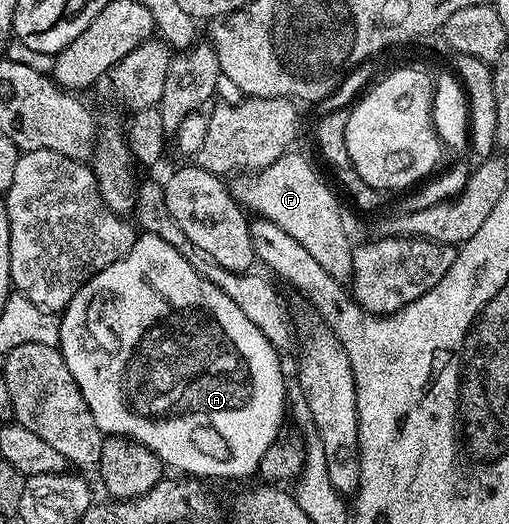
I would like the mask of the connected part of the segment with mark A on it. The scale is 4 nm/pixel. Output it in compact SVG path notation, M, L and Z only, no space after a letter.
M143 232L136 235L133 246L129 250L129 254L125 254L125 258L121 258L117 262L113 262L113 266L105 266L105 270L101 270L93 278L89 278L89 282L85 282L81 286L81 290L77 290L77 294L73 294L73 298L68 302L67 307L63 309L59 319L59 343L57 345L59 352L63 355L65 366L69 368L69 373L73 376L73 382L80 388L81 396L85 400L86 406L89 408L90 414L93 416L93 422L99 427L100 431L109 436L128 436L130 440L136 440L144 444L149 450L153 450L153 454L157 454L157 458L161 458L161 462L168 469L176 468L176 473L186 474L191 478L208 478L207 476L220 476L223 480L231 480L234 476L255 476L259 471L259 464L265 458L265 454L276 440L280 439L281 431L279 427L283 424L283 411L288 411L289 400L287 404L287 384L283 381L283 368L279 365L280 349L275 348L269 342L269 338L265 338L265 334L261 334L261 330L257 330L257 326L253 326L253 322L249 322L249 318L245 318L245 313L241 311L241 306L237 306L237 302L233 302L233 298L229 298L229 294L225 294L217 286L213 286L213 282L209 282L201 274L197 274L197 270L193 270L183 255L173 246L169 246L169 242L165 242L161 238L157 238L157 234L149 234Z

